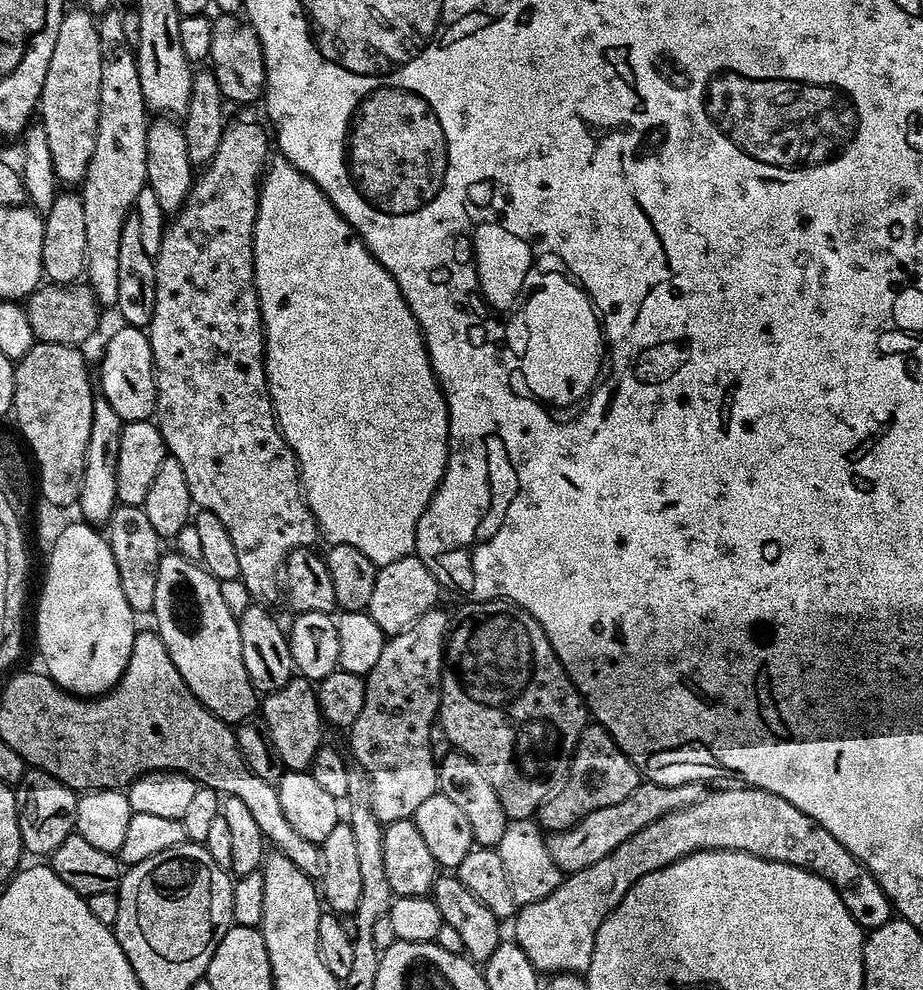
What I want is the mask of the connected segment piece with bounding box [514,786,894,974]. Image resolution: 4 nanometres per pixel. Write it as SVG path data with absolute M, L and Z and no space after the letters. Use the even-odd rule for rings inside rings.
M736 786L740 788L724 788L721 792L709 791L698 802L686 806L682 810L674 810L650 822L638 834L626 838L618 850L610 850L602 862L594 862L586 870L565 875L560 885L541 901L521 907L514 917L516 924L516 937L514 943L524 957L535 966L537 973L545 974L584 974L590 966L590 958L594 950L596 932L602 926L602 922L622 902L622 898L628 894L630 886L638 882L638 878L650 874L654 870L665 868L671 864L677 864L682 857L691 852L707 854L715 848L725 848L735 852L749 852L758 858L777 860L793 864L799 868L805 868L807 872L818 874L838 890L846 910L858 922L858 926L865 930L871 930L882 926L886 921L893 919L894 909L888 900L887 894L878 886L878 882L866 870L866 866L859 864L836 838L822 826L818 826L802 810L796 806L790 806L786 798L778 798L778 794L770 794L766 790L755 786Z

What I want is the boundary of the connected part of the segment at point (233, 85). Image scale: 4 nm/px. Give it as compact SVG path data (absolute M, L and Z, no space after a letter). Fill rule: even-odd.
M220 14L211 21L210 48L207 59L212 62L210 71L218 78L218 86L222 90L225 101L236 104L248 104L251 100L259 101L264 90L264 51L255 28L247 19L236 14Z

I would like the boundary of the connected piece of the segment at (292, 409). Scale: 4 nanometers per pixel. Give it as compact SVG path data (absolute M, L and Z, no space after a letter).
M276 158L271 161L270 167L262 180L260 208L256 212L256 229L252 235L252 278L256 281L256 297L260 299L260 318L264 325L264 377L268 380L268 393L272 399L272 407L278 417L278 427L284 433L284 439L288 441L292 451L296 454L296 463L302 481L304 498L308 508L316 518L316 523L323 539L325 536L328 542L332 544L354 546L354 550L362 550L362 554L366 554L366 558L370 558L370 562L374 562L377 566L398 562L398 558L406 558L413 555L416 551L416 527L420 521L420 516L426 510L428 503L432 501L432 496L436 493L437 488L440 487L440 482L444 478L444 470L448 466L448 454L450 451L448 446L448 402L444 398L444 392L440 389L439 382L436 381L436 373L432 370L432 364L428 361L428 354L424 346L424 334L420 330L420 323L416 321L410 306L404 301L404 295L400 293L400 288L396 285L396 279L376 260L372 259L372 254L364 247L363 240L354 235L352 225L329 202L322 189L316 185L316 181L311 176L305 176L304 173L283 158Z

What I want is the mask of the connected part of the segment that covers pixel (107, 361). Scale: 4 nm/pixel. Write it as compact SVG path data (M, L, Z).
M125 326L118 330L118 334L114 334L114 338L110 338L104 345L104 357L100 360L100 384L98 380L98 390L103 395L110 406L114 406L114 414L118 414L118 418L122 422L129 420L152 420L156 410L156 367L152 364L152 351L150 350L150 342L148 341L148 333L145 329Z

